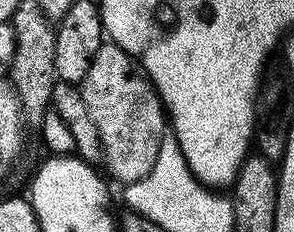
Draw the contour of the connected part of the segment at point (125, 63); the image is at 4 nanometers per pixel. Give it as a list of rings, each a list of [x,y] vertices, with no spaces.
[[[108,40],[98,48],[98,56],[94,56],[90,72],[86,72],[86,80],[79,83],[79,87],[82,100],[86,100],[86,108],[90,108],[90,116],[94,116],[94,126],[98,128],[100,147],[104,153],[103,165],[108,165],[109,172],[120,184],[142,180],[142,176],[154,168],[154,160],[158,160],[158,148],[162,148],[162,140],[166,137],[166,111],[152,81],[131,54]]]

